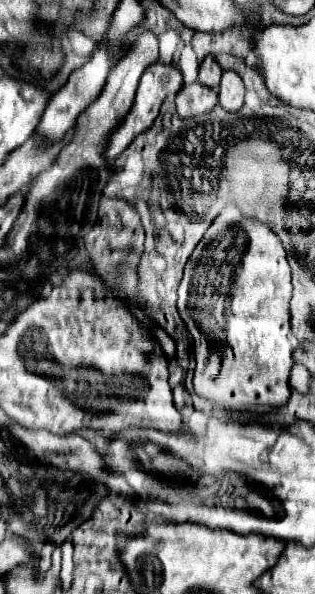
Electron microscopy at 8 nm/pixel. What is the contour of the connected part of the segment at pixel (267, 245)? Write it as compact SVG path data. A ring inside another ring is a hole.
M236 208L226 210L208 228L206 236L194 248L184 278L178 286L176 308L186 324L194 346L194 392L222 410L272 410L286 406L290 398L288 374L292 368L290 334L290 266L280 238L264 224L234 222Z

